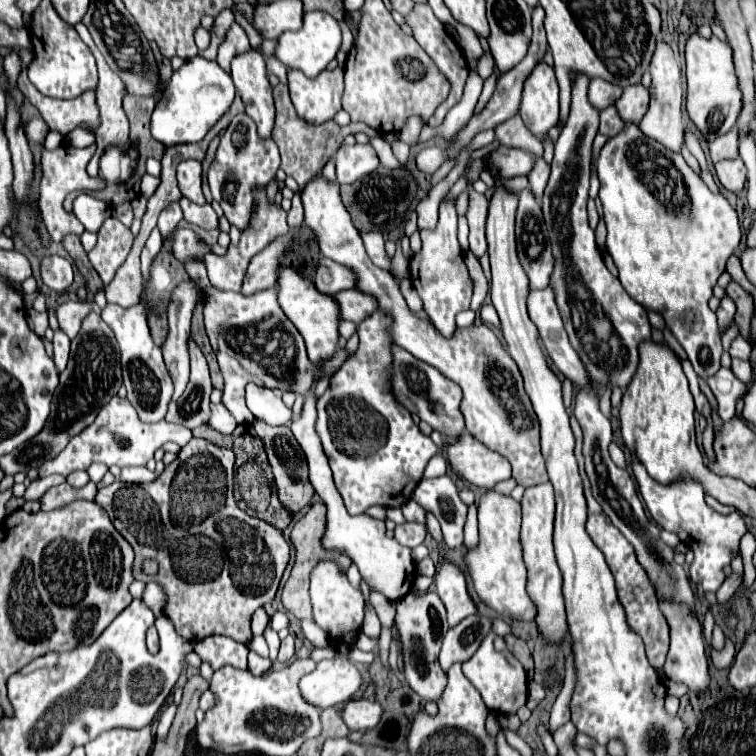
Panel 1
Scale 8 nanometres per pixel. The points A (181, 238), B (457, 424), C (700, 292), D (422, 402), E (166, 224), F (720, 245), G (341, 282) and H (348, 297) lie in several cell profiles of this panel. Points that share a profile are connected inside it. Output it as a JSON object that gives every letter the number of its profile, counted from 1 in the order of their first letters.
{"A":1,"B":2,"C":3,"D":2,"E":4,"F":3,"G":5,"H":6}

